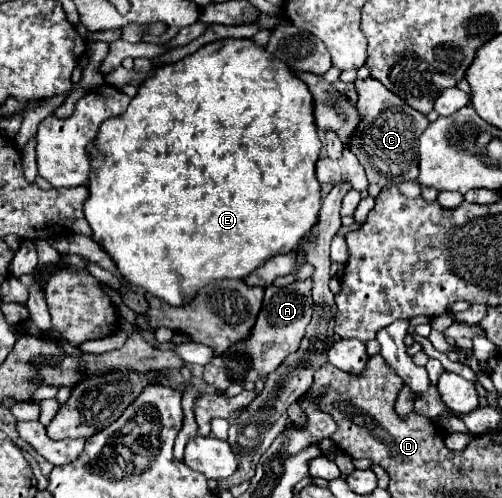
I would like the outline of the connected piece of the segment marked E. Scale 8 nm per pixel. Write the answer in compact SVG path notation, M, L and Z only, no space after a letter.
M224 38L198 48L194 54L160 66L154 76L146 78L124 114L108 118L100 126L100 134L90 146L92 172L90 172L90 196L84 204L84 214L92 226L94 240L116 260L122 276L136 288L152 292L164 298L172 306L186 304L196 292L218 278L246 278L252 270L260 268L268 258L276 254L288 254L298 248L300 238L310 232L318 220L320 210L320 182L316 180L314 164L318 160L322 142L312 116L312 94L304 82L272 52L258 46L250 38Z

